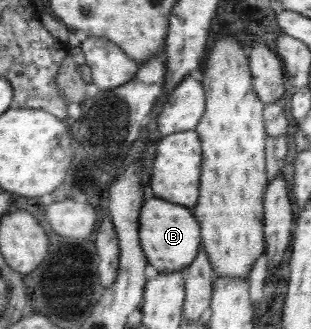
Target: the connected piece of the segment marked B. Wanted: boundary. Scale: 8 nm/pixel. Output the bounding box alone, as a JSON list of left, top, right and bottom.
[138,196,201,272]

